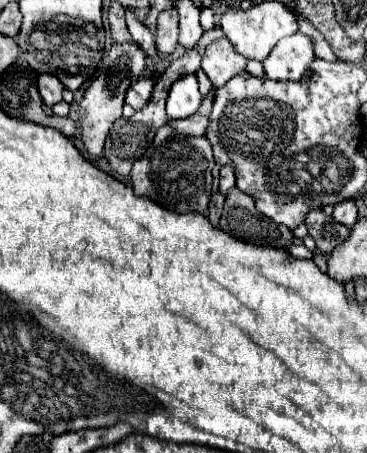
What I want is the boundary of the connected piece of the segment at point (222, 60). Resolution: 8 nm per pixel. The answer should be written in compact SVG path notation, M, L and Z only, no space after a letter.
M226 38L212 42L202 58L202 70L210 78L214 88L226 84L230 78L240 74L244 66L246 66L246 58L236 54L234 46Z

